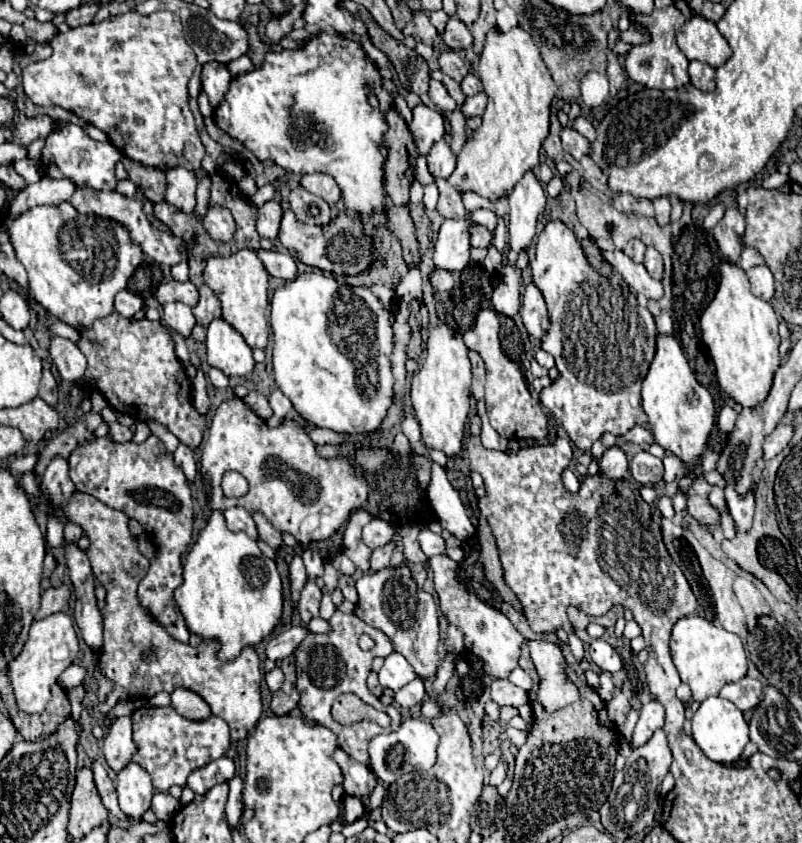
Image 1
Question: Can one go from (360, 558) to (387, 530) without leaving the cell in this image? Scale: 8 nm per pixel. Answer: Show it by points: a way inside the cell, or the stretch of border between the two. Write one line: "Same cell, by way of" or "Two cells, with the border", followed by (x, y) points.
Two cells, with the border (373, 551), (371, 548), (368, 548), (368, 546), (366, 546), (366, 543), (363, 541), (362, 532), (363, 529), (374, 519), (375, 515)

